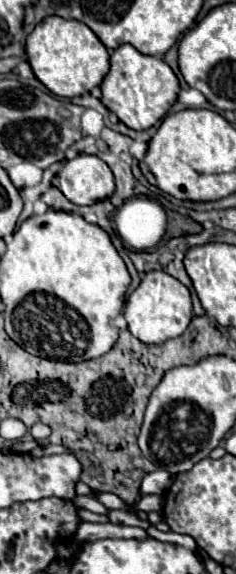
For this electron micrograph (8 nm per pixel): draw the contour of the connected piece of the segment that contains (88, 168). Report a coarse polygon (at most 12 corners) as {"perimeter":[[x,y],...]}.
{"perimeter":[[77,155],[59,169],[59,189],[75,205],[113,195],[105,161]]}

